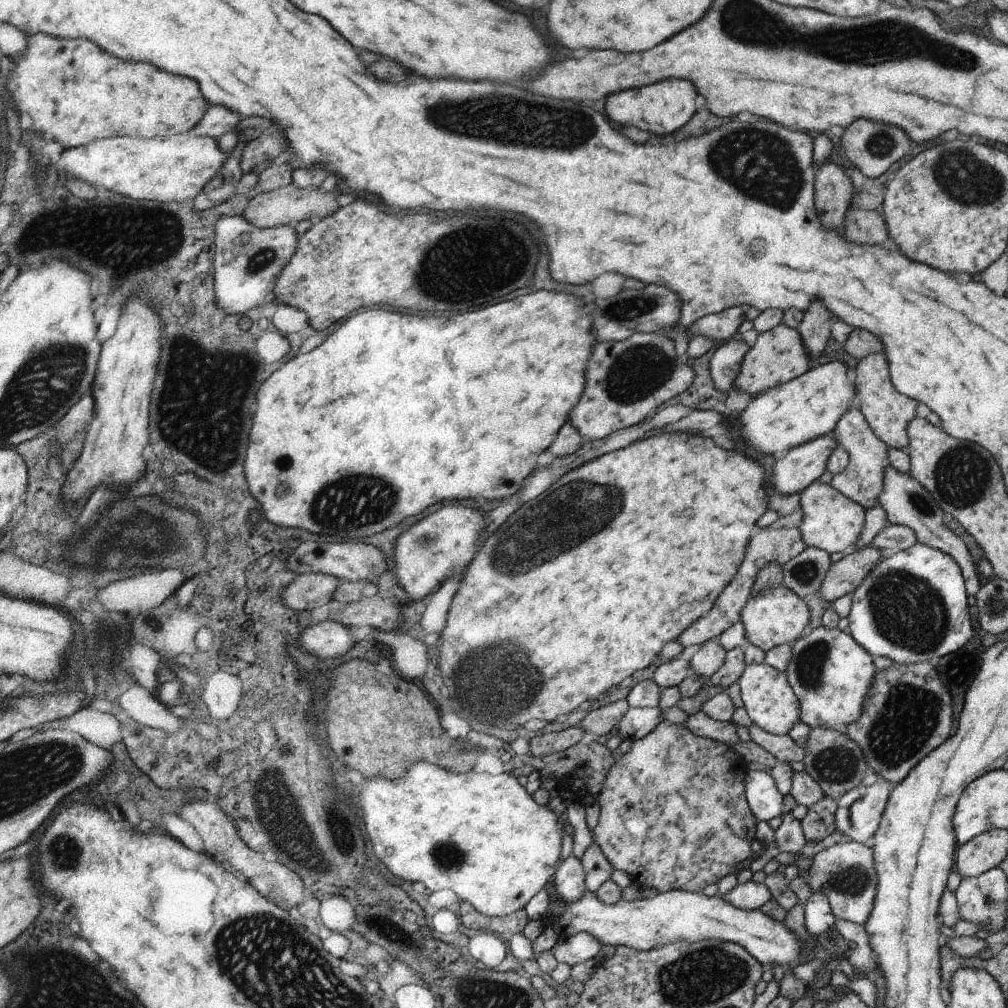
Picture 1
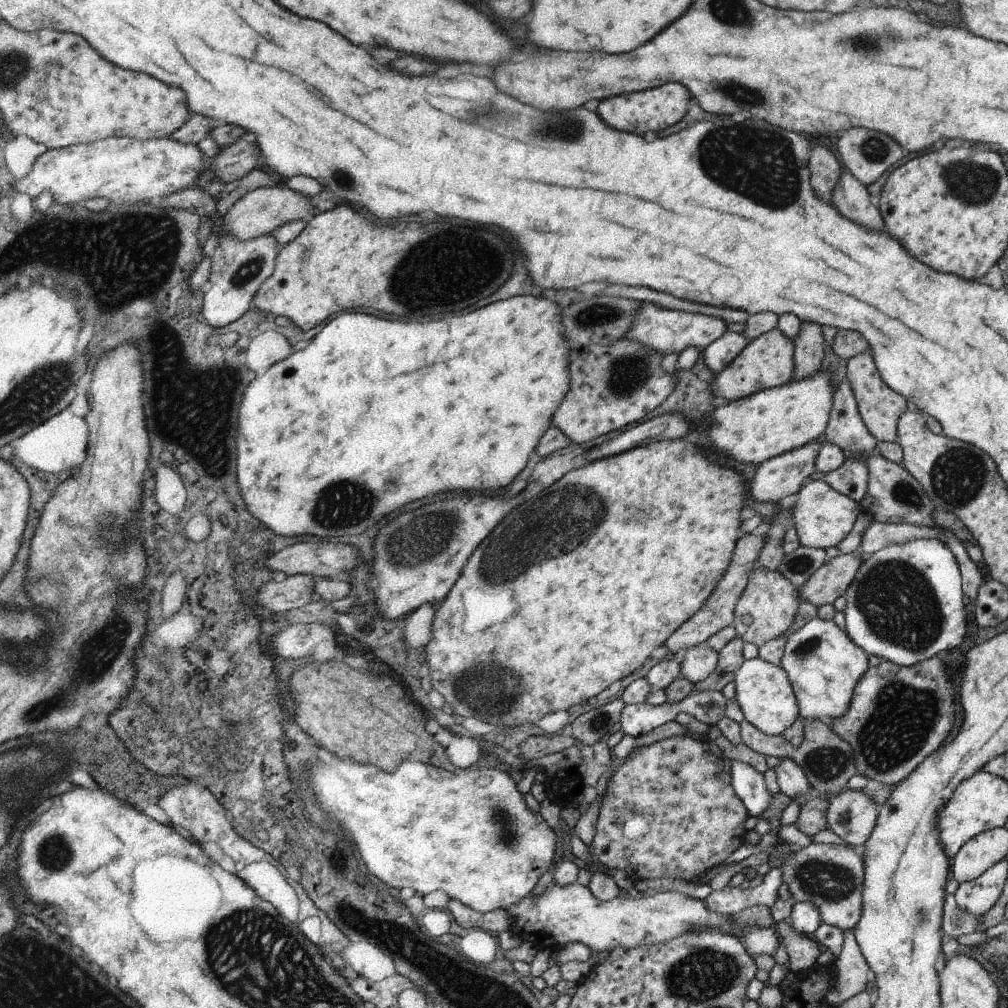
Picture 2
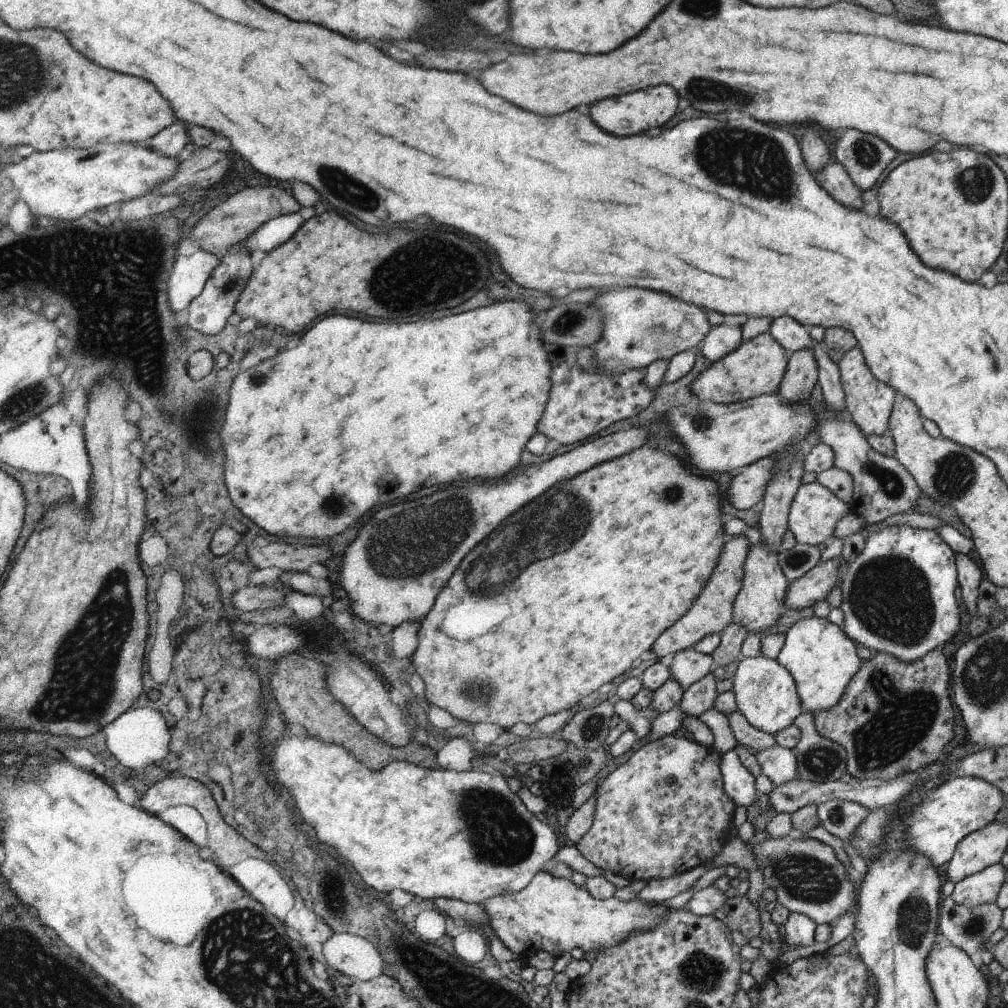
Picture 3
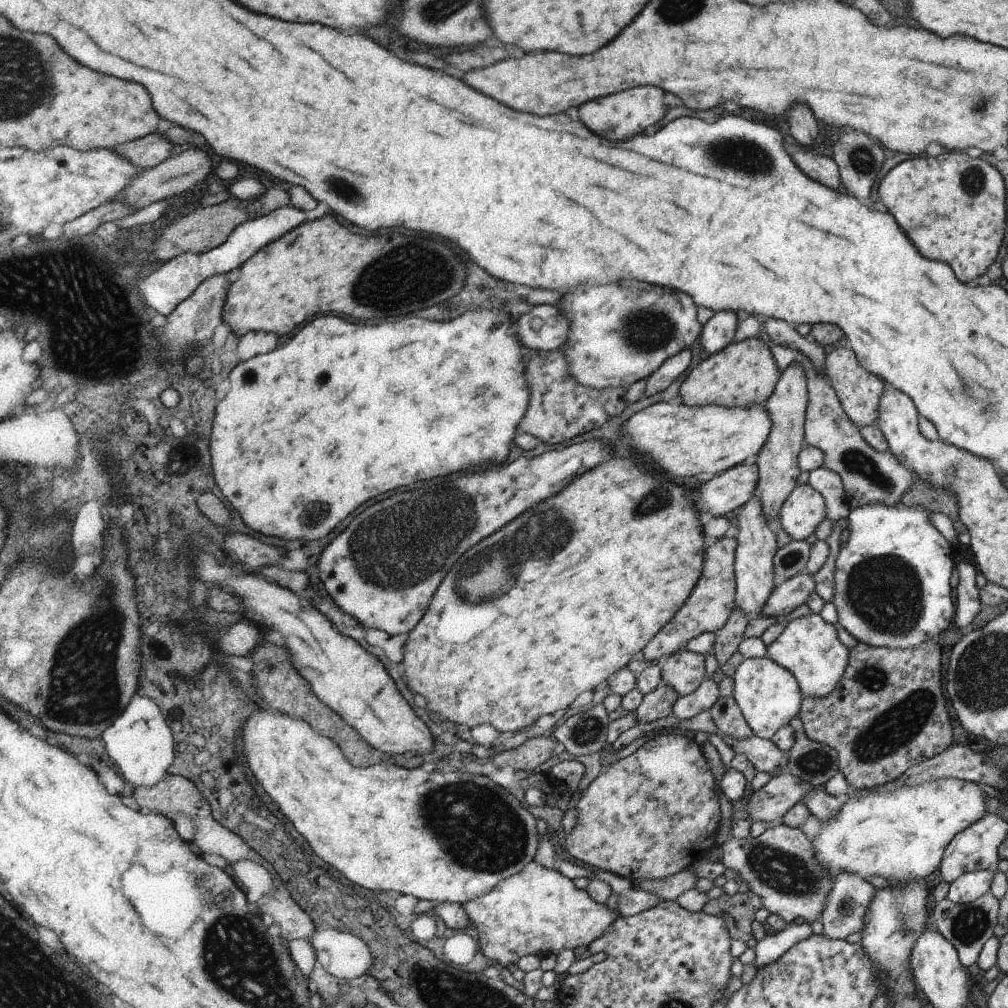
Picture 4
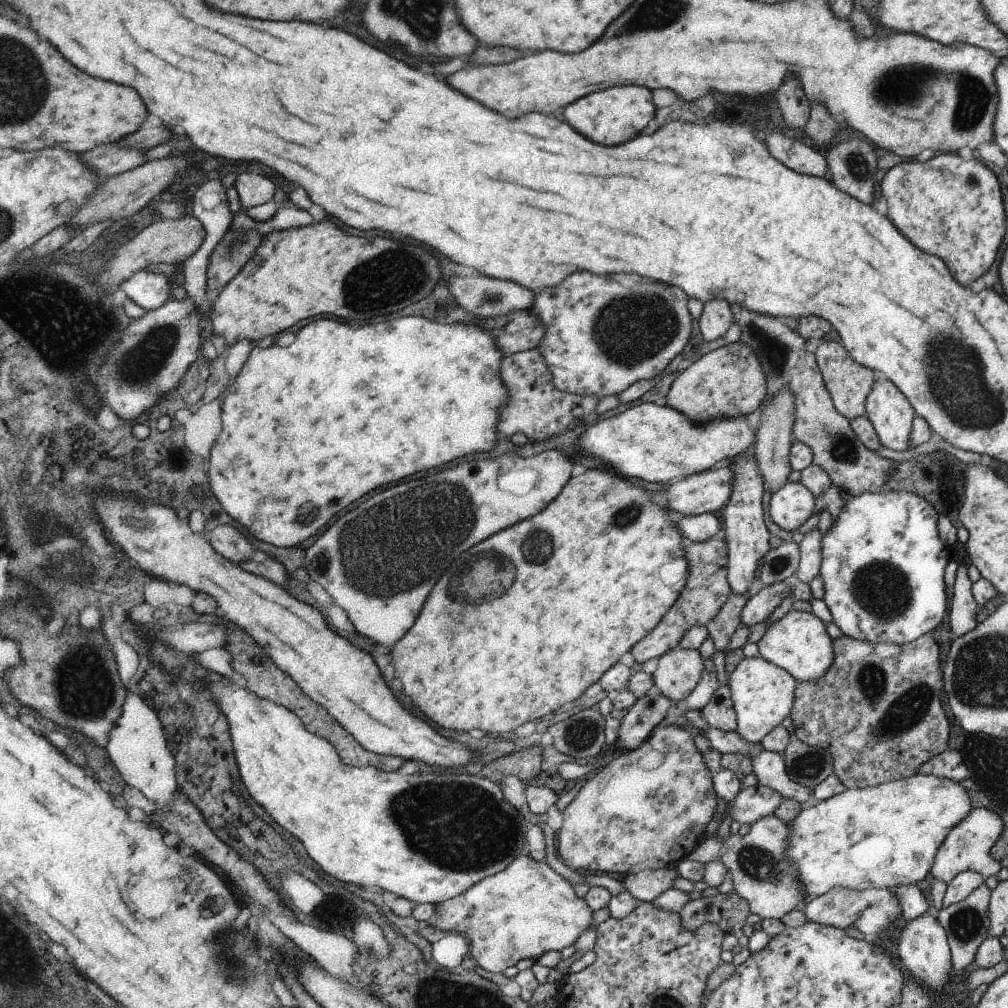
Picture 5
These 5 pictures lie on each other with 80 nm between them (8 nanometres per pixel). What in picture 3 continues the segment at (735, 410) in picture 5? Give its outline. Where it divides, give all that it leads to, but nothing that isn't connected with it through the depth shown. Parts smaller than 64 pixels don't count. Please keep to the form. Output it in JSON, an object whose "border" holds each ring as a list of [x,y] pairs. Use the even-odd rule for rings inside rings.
{"border":[[[769,332],[756,336],[742,344],[722,360],[712,363],[698,375],[692,385],[695,399],[711,400],[715,403],[735,403],[757,396],[772,394],[779,390],[787,374],[790,352]]]}

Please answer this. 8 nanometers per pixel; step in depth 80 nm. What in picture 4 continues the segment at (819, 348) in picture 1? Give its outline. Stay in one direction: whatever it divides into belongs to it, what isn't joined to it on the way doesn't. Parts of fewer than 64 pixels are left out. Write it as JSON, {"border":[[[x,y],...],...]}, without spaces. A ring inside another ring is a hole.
{"border":[[[792,362],[781,372],[775,392],[765,402],[773,422],[771,437],[768,437],[764,450],[756,456],[759,470],[757,484],[758,496],[762,502],[763,517],[767,524],[776,522],[781,517],[781,510],[786,499],[798,486],[798,476],[802,472],[798,457],[806,446],[805,416],[809,401],[808,379],[806,369],[799,362]]]}

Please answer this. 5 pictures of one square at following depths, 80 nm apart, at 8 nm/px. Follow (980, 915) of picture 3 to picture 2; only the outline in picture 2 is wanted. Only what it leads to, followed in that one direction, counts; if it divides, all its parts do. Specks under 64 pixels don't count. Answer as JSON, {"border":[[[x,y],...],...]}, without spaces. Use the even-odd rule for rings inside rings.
{"border":[[[945,893],[941,927],[949,937],[961,934],[974,934],[979,917],[968,911],[963,911],[956,902],[953,894]]]}

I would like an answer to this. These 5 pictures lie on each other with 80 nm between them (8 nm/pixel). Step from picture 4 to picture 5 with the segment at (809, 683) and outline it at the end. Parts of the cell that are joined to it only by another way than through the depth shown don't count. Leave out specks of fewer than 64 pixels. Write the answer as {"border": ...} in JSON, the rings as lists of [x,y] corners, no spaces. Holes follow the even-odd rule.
{"border":[[[793,608],[782,620],[766,629],[757,645],[763,659],[783,667],[794,676],[798,683],[820,681],[835,661],[833,640],[826,631],[825,622],[814,613],[799,612]]]}

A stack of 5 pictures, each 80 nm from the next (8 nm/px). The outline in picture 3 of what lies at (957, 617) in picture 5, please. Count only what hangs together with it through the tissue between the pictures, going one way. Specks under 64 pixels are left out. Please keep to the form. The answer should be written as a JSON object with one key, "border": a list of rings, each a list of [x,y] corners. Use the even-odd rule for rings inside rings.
{"border":[[[956,553],[956,566],[961,599],[970,611],[971,617],[976,615],[979,586],[982,582],[983,572],[974,563],[969,555]]]}

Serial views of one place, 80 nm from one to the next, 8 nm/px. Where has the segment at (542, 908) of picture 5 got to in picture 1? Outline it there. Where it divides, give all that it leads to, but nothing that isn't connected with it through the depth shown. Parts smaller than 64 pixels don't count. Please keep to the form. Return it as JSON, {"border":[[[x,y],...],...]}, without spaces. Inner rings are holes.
{"border":[[[680,889],[668,890],[665,893],[658,893],[654,898],[638,899],[637,901],[626,901],[620,899],[613,905],[604,903],[593,891],[588,891],[579,901],[566,905],[566,910],[560,918],[551,921],[545,917],[546,927],[552,927],[560,937],[571,937],[579,932],[589,932],[600,939],[602,944],[612,946],[626,945],[641,951],[664,948],[668,943],[676,941],[698,942],[712,939],[715,941],[731,942],[743,946],[755,959],[765,966],[776,963],[784,967],[806,964],[818,956],[818,947],[810,949],[805,955],[803,951],[807,944],[794,932],[784,921],[775,919],[772,915],[763,910],[744,910],[730,901],[723,899],[720,894],[709,897],[700,892],[681,891]]]}

